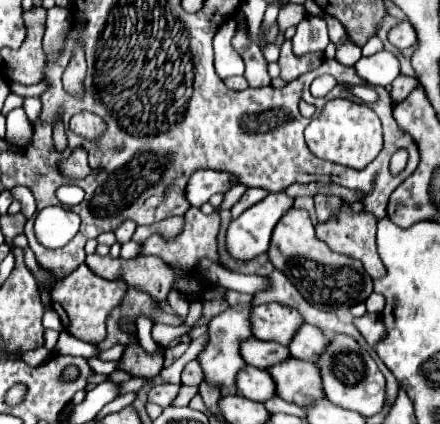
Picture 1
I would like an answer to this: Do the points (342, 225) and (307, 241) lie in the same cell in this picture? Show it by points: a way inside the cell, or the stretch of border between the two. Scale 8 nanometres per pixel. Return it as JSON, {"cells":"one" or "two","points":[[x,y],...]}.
{"cells":"two","points":[[314,226],[319,240],[325,242],[335,252],[339,252],[339,254],[360,260],[363,263],[365,272],[368,272],[369,276],[374,279]]}

